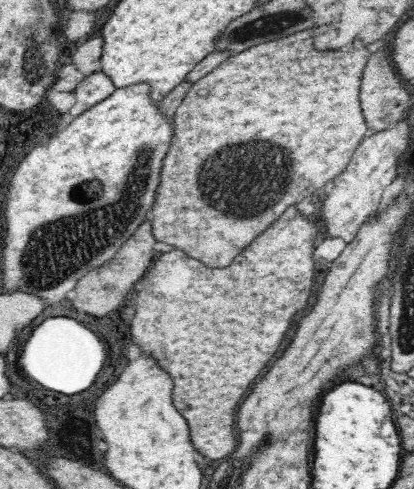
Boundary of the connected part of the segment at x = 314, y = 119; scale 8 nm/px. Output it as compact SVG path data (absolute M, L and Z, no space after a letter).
M304 30L252 46L200 78L172 120L174 136L149 215L155 241L172 245L210 268L224 268L286 208L340 175L366 134L358 100L362 68L364 62L354 66L352 52L316 52Z

